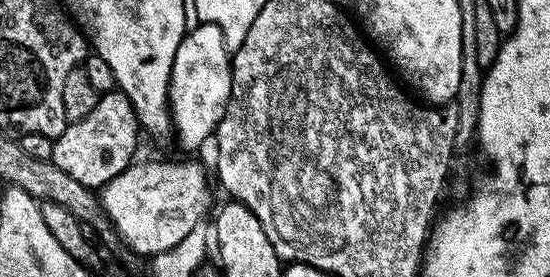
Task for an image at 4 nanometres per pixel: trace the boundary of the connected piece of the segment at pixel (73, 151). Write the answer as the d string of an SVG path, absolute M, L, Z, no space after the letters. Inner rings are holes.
M114 90L104 93L98 99L95 110L87 118L66 123L61 136L53 141L53 164L66 174L71 174L75 182L100 190L111 183L123 169L134 163L137 152L137 115L124 92Z

